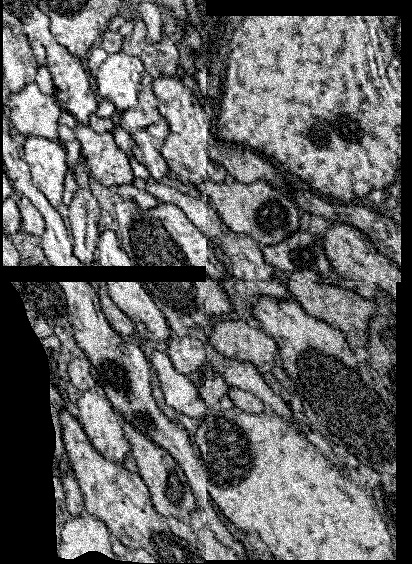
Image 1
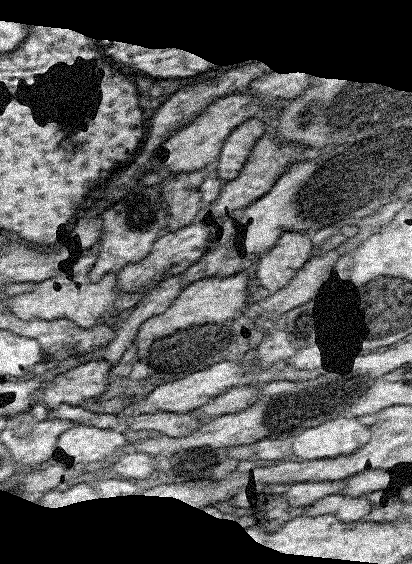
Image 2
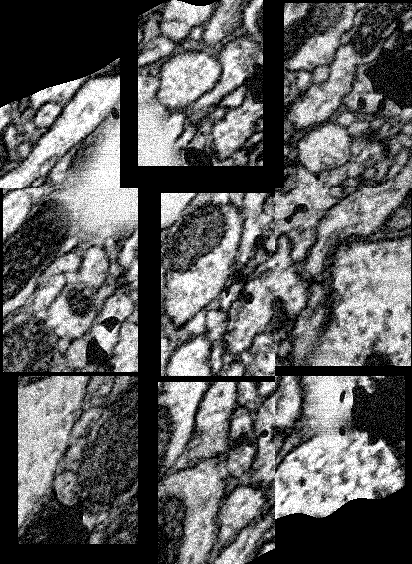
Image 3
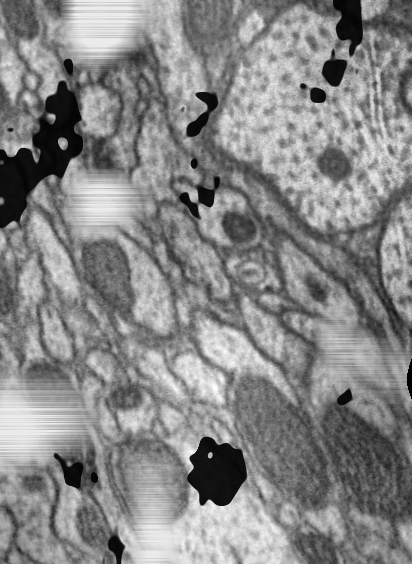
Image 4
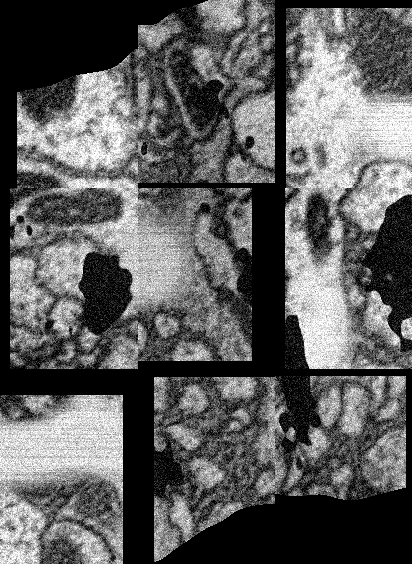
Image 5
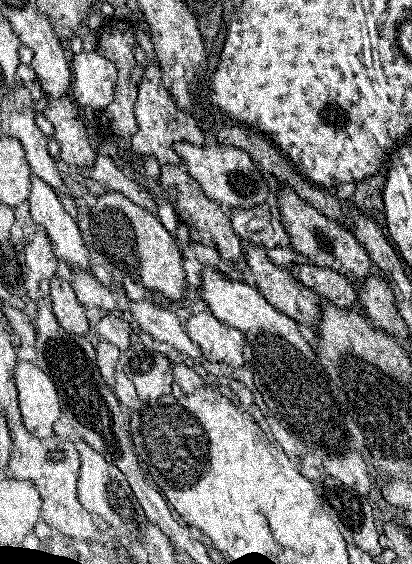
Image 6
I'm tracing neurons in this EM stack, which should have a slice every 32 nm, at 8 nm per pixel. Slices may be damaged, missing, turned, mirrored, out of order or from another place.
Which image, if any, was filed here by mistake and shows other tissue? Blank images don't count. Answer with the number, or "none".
5

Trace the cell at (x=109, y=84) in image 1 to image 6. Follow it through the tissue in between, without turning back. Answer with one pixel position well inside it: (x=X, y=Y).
(x=95, y=78)

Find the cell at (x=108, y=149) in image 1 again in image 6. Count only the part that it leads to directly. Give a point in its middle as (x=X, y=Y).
(x=70, y=131)

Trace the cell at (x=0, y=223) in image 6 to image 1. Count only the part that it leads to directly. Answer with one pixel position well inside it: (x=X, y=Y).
(x=32, y=220)

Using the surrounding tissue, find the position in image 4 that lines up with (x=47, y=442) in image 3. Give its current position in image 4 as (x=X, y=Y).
(x=245, y=513)

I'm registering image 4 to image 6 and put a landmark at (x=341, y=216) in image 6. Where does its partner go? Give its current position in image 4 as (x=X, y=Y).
(x=334, y=265)

